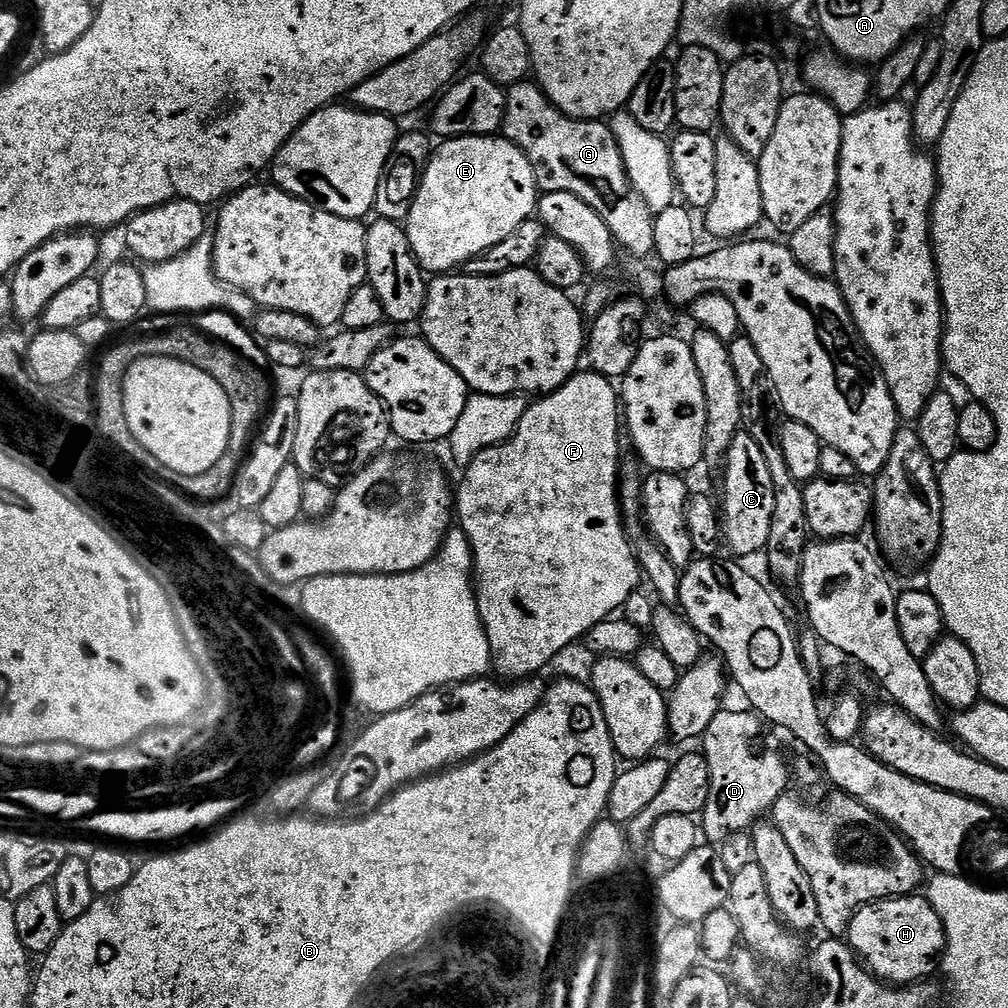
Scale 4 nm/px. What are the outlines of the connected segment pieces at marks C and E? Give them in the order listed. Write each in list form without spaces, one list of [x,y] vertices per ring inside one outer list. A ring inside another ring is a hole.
[[[737,432],[728,451],[728,458],[723,465],[724,504],[722,500],[722,523],[724,543],[727,551],[736,556],[752,556],[755,552],[763,553],[768,546],[770,526],[774,518],[774,478],[770,478],[770,466],[766,454],[754,442],[747,432]]]
[[[496,134],[490,136],[457,136],[445,139],[441,144],[444,145],[441,148],[439,145],[433,151],[430,162],[424,171],[424,177],[420,179],[420,185],[416,191],[414,202],[410,206],[410,214],[406,221],[406,231],[412,253],[416,255],[420,267],[428,274],[448,274],[459,269],[466,262],[470,262],[470,258],[498,246],[498,242],[503,242],[509,234],[514,234],[514,230],[518,230],[518,226],[522,226],[522,222],[533,219],[538,212],[538,189],[534,178],[534,170],[526,158],[526,154],[518,146],[514,146],[510,141]]]

